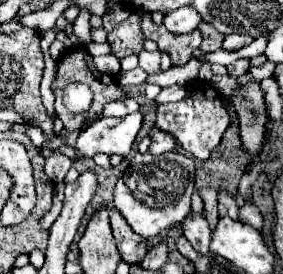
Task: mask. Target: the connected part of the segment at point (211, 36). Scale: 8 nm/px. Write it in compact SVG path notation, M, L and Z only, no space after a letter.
M199 23L199 27L197 27L199 31L201 31L201 35L203 35L203 43L201 43L201 51L203 53L211 53L211 51L217 51L217 49L221 49L221 43L223 43L223 35L219 33L219 31L215 31L209 23Z

